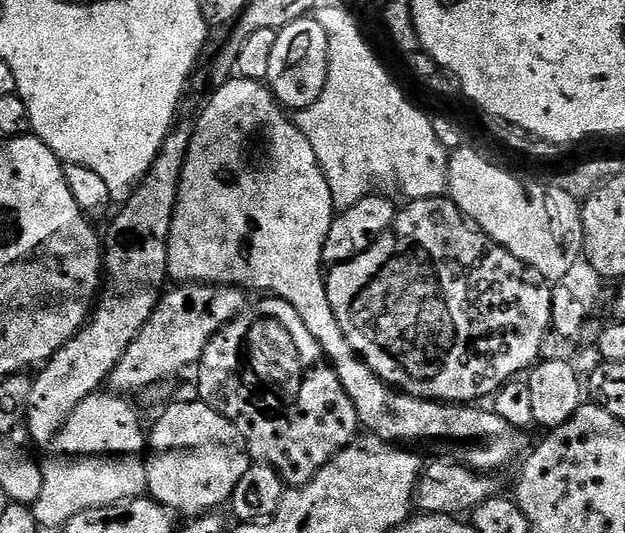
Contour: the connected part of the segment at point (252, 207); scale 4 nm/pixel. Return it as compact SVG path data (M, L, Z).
M234 76L227 83L216 86L212 92L213 98L206 103L197 126L192 126L187 159L183 163L169 236L170 278L177 283L235 285L246 291L262 289L262 294L280 297L291 303L339 375L343 391L347 391L355 407L358 422L364 428L366 425L372 436L382 437L390 443L462 441L465 444L464 464L478 471L497 471L493 469L503 468L516 453L524 454L526 434L499 419L499 415L488 408L477 409L481 407L469 403L424 401L421 397L394 389L375 376L371 367L367 367L351 343L347 343L347 335L343 335L343 327L339 327L339 319L335 319L335 311L331 311L331 299L327 299L327 277L323 272L321 252L327 231L331 231L335 210L331 187L327 187L325 173L321 170L319 159L315 159L315 151L307 135L299 131L290 114L269 90L268 84Z

